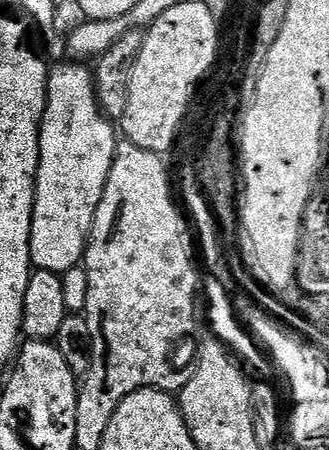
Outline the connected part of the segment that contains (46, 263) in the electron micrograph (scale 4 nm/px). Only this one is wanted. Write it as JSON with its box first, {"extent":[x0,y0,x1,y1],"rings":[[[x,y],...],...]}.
{"extent":[31,61,117,273],"rings":[[[83,61],[59,63],[50,68],[47,77],[47,104],[43,122],[39,124],[39,168],[35,178],[35,208],[31,222],[31,262],[40,271],[62,273],[80,266],[87,250],[87,238],[97,213],[97,205],[105,193],[107,178],[115,160],[117,138],[112,120],[99,107],[95,77]]]}

